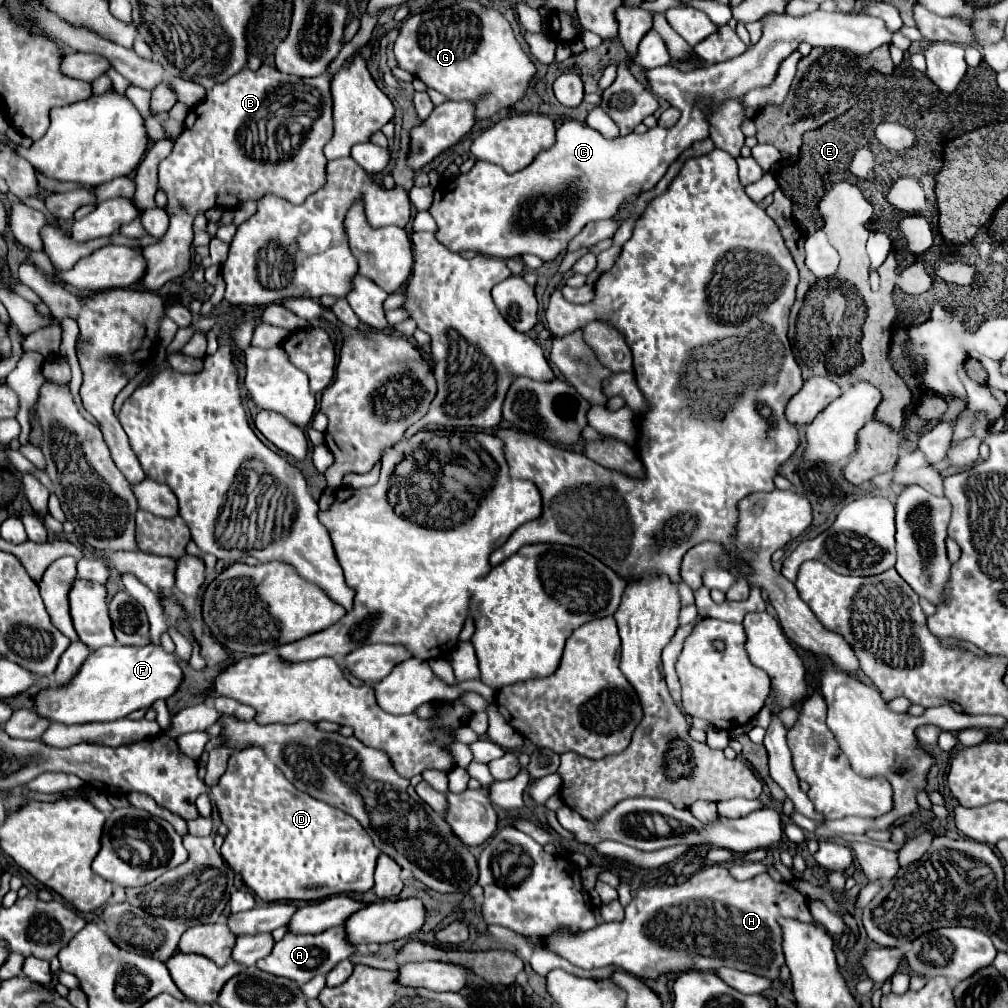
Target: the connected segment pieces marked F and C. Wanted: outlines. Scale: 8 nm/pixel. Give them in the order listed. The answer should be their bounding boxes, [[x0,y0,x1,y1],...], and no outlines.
[[35,644,183,724],[429,10,893,260]]

